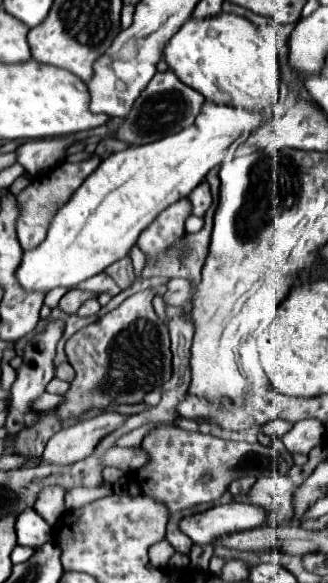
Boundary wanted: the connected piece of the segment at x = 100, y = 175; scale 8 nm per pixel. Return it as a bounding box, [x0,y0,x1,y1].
[17,98,295,292]

